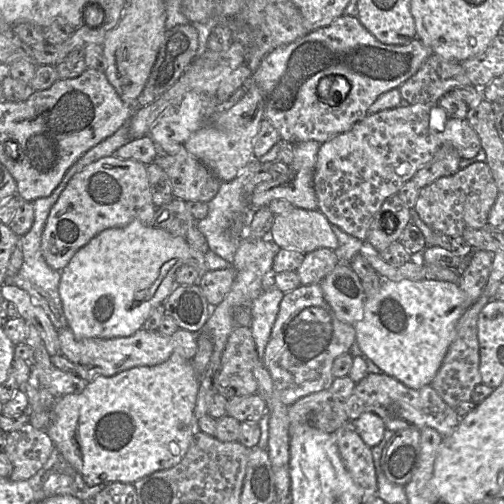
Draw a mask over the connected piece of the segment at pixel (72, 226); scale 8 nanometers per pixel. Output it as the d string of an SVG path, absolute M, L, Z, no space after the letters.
M114 155L101 158L76 173L53 205L42 233L43 257L52 269L61 272L76 252L102 231L134 220L154 226L156 211L147 165Z

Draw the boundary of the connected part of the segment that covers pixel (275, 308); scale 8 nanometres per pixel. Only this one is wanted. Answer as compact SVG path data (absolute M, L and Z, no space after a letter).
M275 285L267 288L252 304L252 321L250 328L255 340L258 358L264 359L274 323L279 313L280 303L285 293Z

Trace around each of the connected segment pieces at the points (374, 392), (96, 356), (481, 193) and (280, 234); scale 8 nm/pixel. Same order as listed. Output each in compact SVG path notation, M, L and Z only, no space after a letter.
M368 373L357 383L345 401L345 410L350 421L356 420L363 413L373 412L382 418L387 430L395 433L404 429L422 430L431 427L443 438L449 437L461 420L455 408L449 406L430 385L412 389L385 373Z
M68 327L58 330L60 355L70 360L76 367L79 377L87 382L98 376L113 376L122 371L139 367L155 366L169 359L173 353L179 353L186 359L192 360L198 349L197 333L178 329L170 336L144 329L138 330L129 337L116 337L109 339L86 338L76 339Z
M475 162L420 189L414 209L429 228L454 238L462 236L466 229L486 226L499 193L488 164Z
M296 207L287 215L277 215L270 237L281 249L293 249L304 254L319 248L335 250L339 246L332 224L318 209Z

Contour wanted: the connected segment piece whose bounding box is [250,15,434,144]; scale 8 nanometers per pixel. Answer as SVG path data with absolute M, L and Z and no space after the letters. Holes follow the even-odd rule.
M342 15L329 26L268 53L251 75L250 84L255 84L262 92L264 118L277 129L280 141L314 140L324 144L368 116L370 106L379 96L399 88L432 54L418 38L402 46L386 45L377 40L358 17ZM330 75L344 76L351 84L347 97L335 106L320 100L317 93L320 80Z

